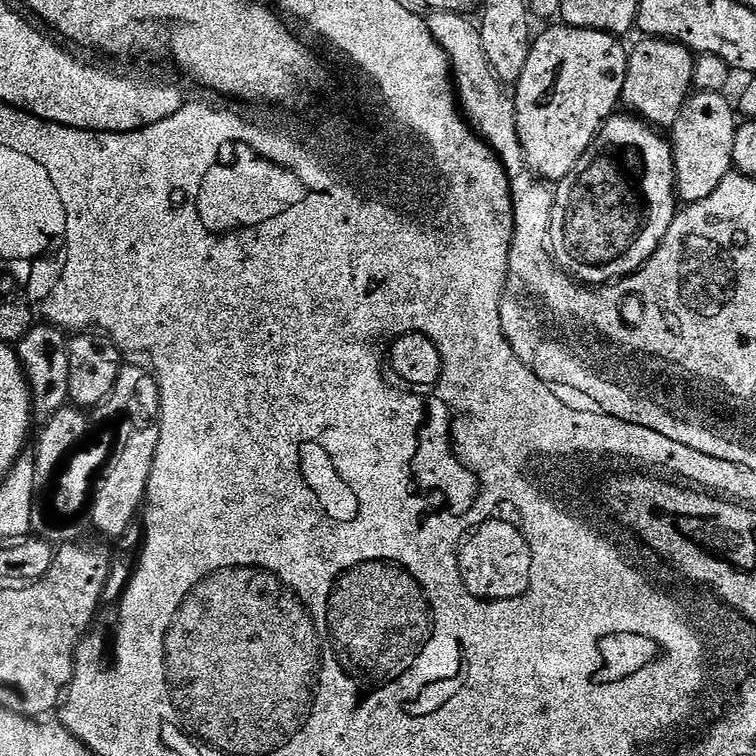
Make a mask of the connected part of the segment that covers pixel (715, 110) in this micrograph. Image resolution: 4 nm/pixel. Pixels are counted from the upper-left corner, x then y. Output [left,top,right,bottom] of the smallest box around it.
[672,91,738,203]

